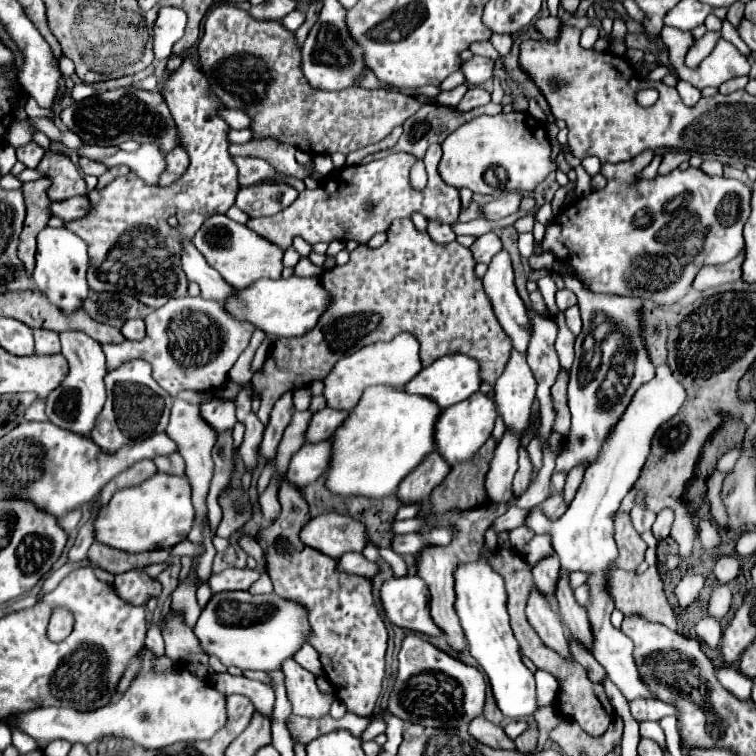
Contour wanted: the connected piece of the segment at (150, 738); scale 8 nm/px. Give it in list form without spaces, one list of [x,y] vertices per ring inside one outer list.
[[[143,649],[141,653],[143,665],[139,675],[133,679],[123,697],[113,699],[109,705],[91,713],[79,713],[75,709],[63,707],[37,707],[27,713],[9,715],[5,723],[33,737],[39,743],[37,749],[45,749],[53,739],[87,745],[105,735],[127,737],[129,741],[145,749],[161,749],[177,741],[211,739],[227,721],[225,697],[205,679],[195,677],[185,667],[173,669],[169,673],[153,673],[155,657],[147,649]]]

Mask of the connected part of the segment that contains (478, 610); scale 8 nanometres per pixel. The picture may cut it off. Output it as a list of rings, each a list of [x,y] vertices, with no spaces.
[[[479,557],[475,563],[465,563],[457,567],[455,593],[455,609],[469,643],[469,653],[485,671],[497,707],[505,717],[511,719],[523,719],[533,715],[537,709],[535,677],[525,667],[519,655],[519,643],[509,625],[507,591],[503,577],[491,569],[485,557]]]

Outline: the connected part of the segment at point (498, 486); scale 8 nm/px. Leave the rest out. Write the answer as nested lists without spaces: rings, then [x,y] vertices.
[[[505,433],[501,443],[495,449],[495,457],[491,461],[491,469],[487,473],[487,495],[493,503],[507,503],[513,497],[511,483],[517,471],[517,449],[521,441],[513,437],[513,433]]]

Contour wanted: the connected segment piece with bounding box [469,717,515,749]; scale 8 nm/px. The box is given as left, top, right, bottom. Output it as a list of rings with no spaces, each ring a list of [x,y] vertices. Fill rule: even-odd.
[[[475,717],[475,719],[469,723],[469,733],[471,733],[477,741],[481,741],[481,743],[493,747],[493,749],[513,749],[513,745],[515,745],[515,743],[505,735],[503,727],[497,727],[497,725],[489,723],[489,721],[483,719],[483,717]]]

